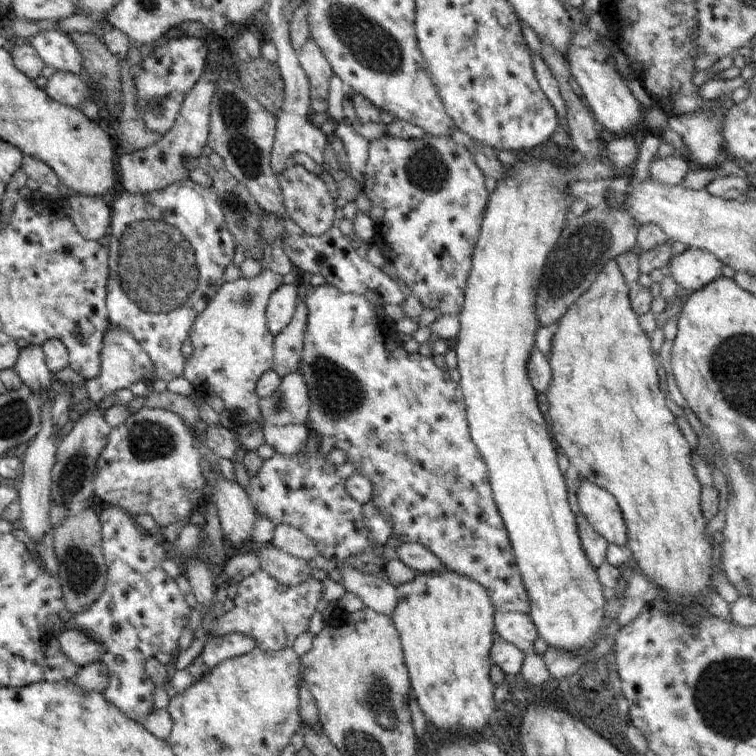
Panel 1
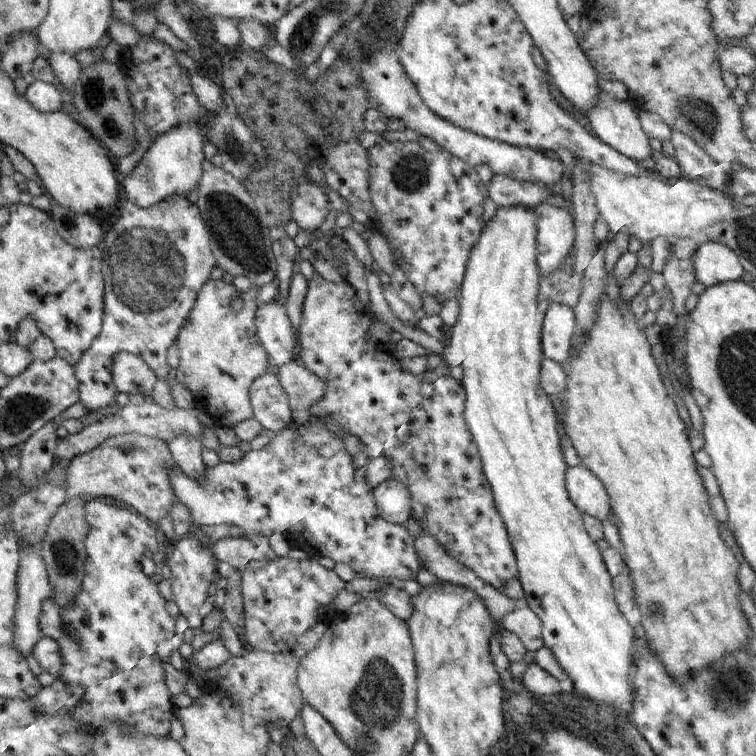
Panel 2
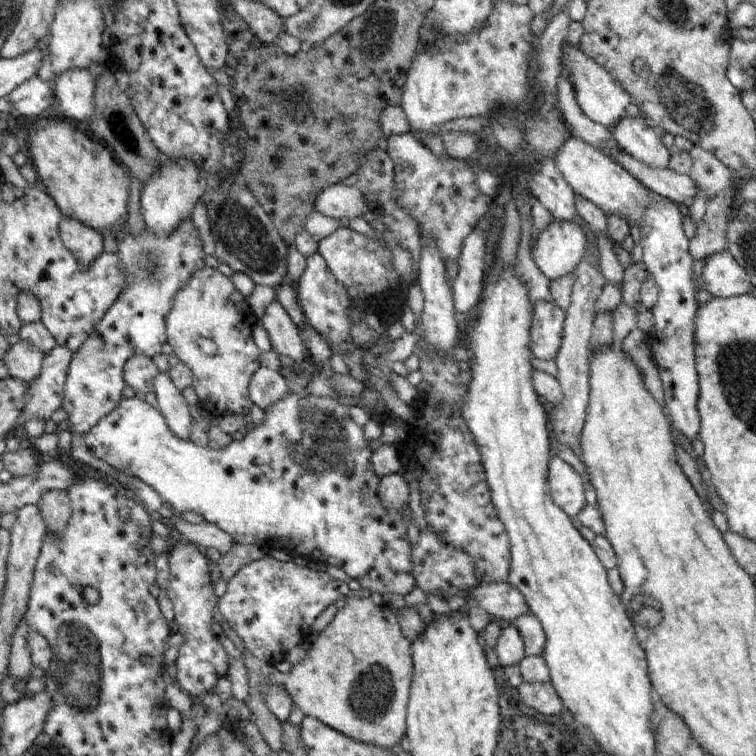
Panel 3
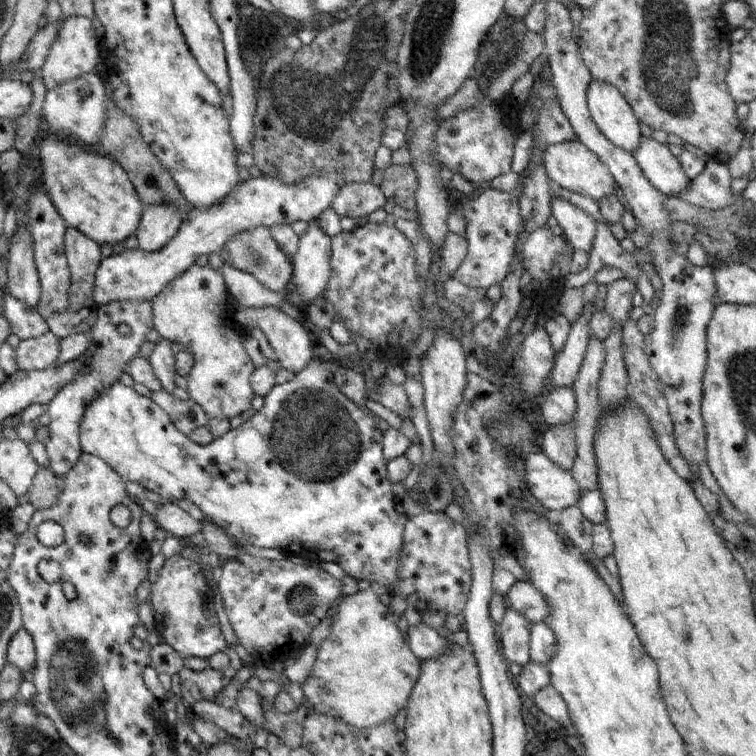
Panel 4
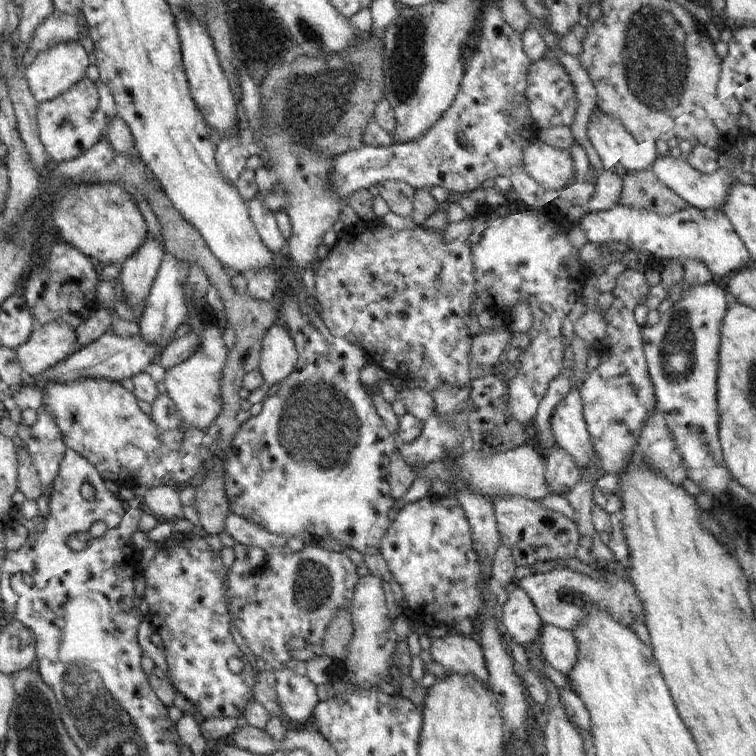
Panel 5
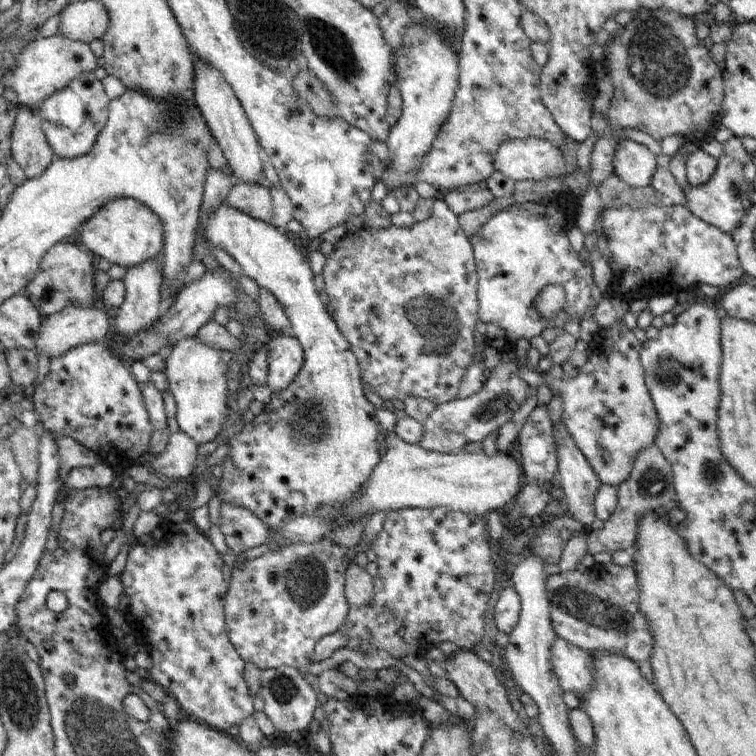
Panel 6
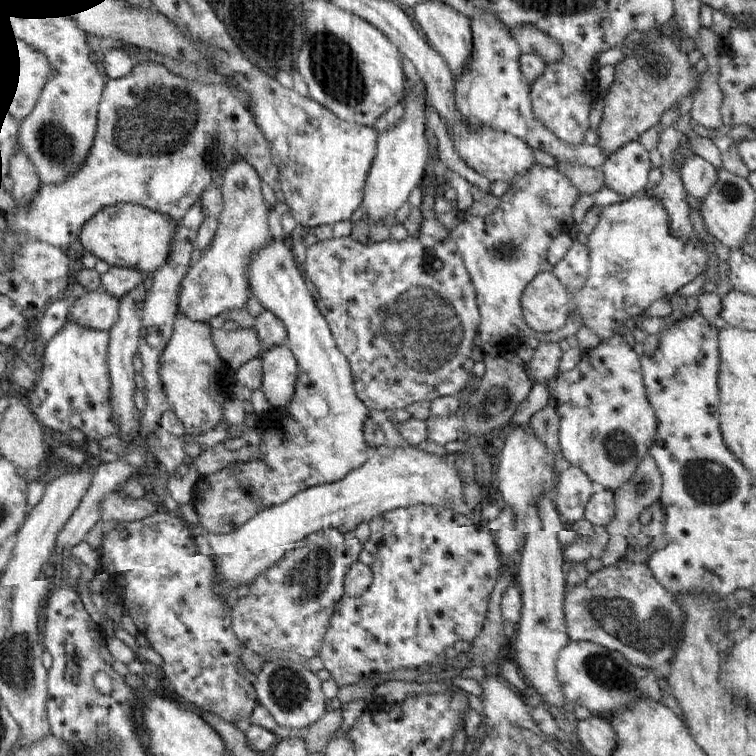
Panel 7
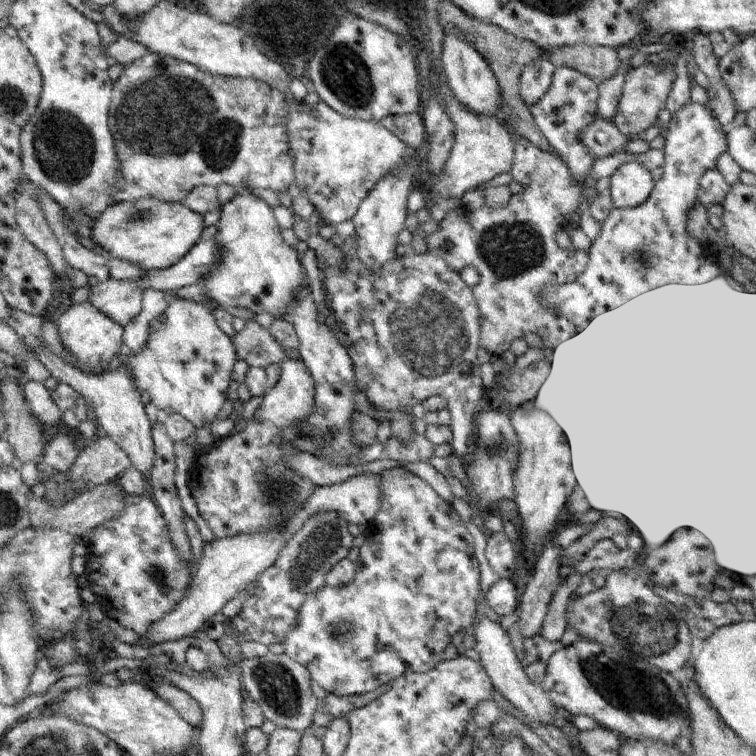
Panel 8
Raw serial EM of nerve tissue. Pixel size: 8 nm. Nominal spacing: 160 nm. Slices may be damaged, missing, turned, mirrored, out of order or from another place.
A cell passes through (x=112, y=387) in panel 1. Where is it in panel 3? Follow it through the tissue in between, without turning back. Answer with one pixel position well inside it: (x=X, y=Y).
(x=140, y=373)

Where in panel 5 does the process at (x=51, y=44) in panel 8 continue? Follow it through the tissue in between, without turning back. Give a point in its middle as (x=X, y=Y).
(x=69, y=126)

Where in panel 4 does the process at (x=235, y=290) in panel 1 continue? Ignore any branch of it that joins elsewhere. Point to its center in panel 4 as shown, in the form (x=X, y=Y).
(x=194, y=311)

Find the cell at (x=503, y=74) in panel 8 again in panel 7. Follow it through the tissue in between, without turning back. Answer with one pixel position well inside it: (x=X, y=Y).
(x=590, y=180)

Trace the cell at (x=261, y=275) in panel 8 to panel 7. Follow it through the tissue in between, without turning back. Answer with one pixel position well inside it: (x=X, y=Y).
(x=218, y=281)

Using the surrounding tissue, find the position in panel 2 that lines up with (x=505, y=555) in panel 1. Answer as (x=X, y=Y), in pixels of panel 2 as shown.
(x=510, y=551)

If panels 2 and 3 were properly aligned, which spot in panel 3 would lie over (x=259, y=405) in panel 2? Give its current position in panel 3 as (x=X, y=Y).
(x=264, y=401)

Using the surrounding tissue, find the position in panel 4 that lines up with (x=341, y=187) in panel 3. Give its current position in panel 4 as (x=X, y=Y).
(x=341, y=187)

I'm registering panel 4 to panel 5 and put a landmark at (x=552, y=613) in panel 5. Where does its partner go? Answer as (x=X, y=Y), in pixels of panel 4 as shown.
(x=545, y=618)

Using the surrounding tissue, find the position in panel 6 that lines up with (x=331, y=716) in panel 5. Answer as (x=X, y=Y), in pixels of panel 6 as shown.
(x=324, y=721)

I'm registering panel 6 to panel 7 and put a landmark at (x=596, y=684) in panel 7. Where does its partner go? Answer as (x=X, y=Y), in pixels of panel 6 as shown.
(x=589, y=684)

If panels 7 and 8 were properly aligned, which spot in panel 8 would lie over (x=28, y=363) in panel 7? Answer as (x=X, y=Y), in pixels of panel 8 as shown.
(x=35, y=363)

